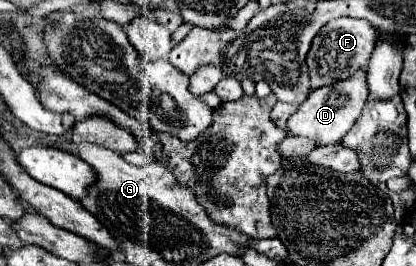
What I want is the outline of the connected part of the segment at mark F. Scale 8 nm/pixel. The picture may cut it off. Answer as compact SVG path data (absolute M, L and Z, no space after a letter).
M341 17L341 19L329 21L315 35L311 49L307 53L311 89L319 89L323 85L333 85L337 81L353 77L355 71L365 71L369 65L369 57L371 57L371 53L377 47L381 37L383 37L383 33L377 31L369 21L363 21L363 19Z

